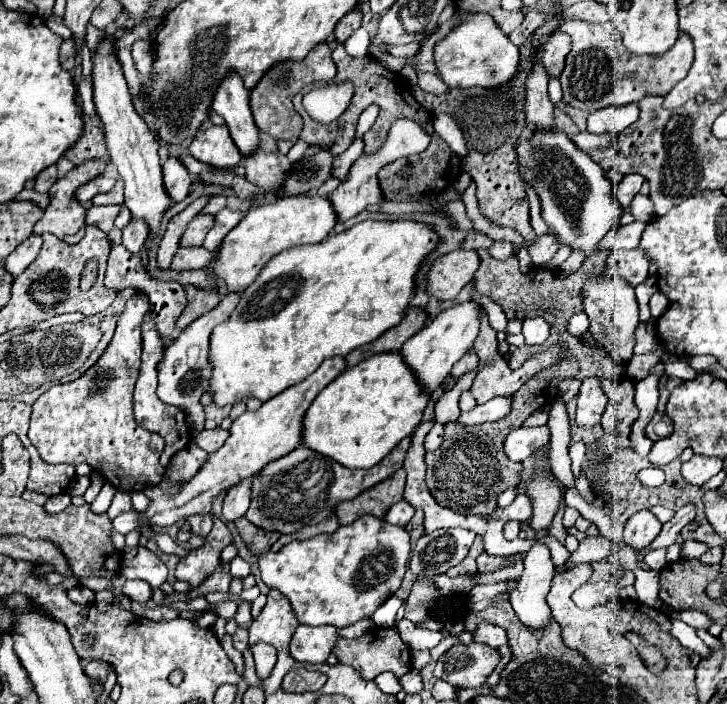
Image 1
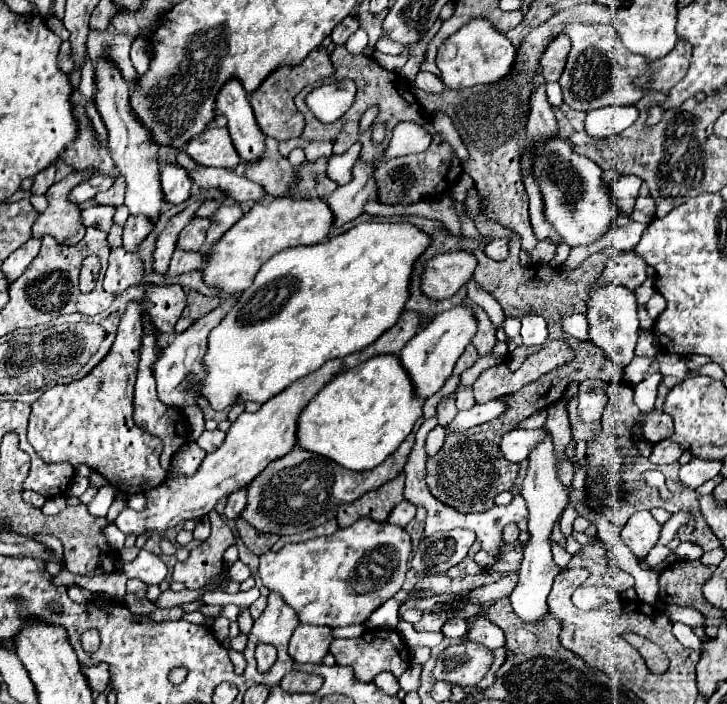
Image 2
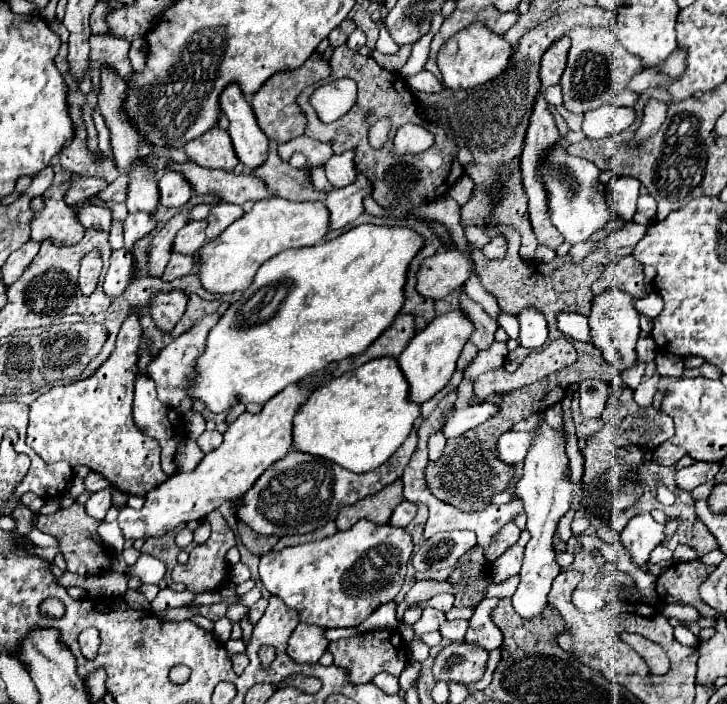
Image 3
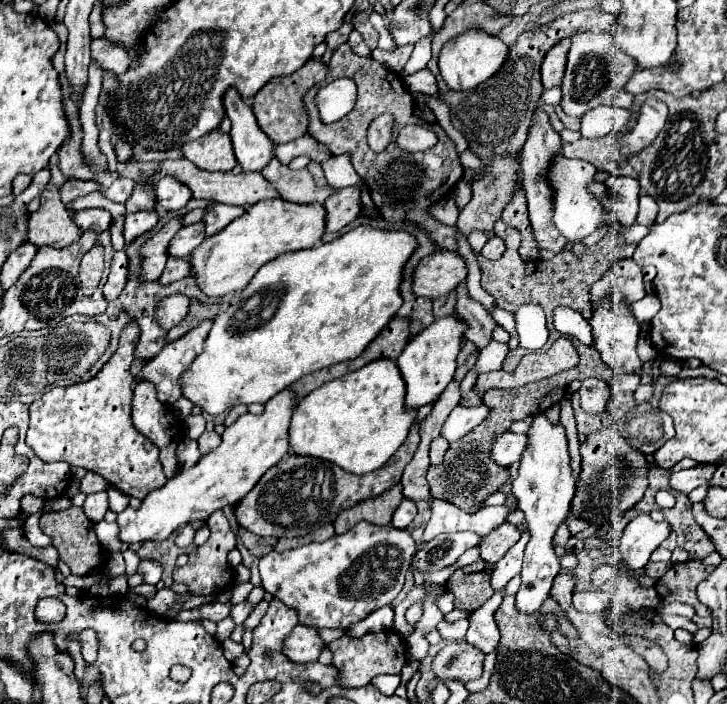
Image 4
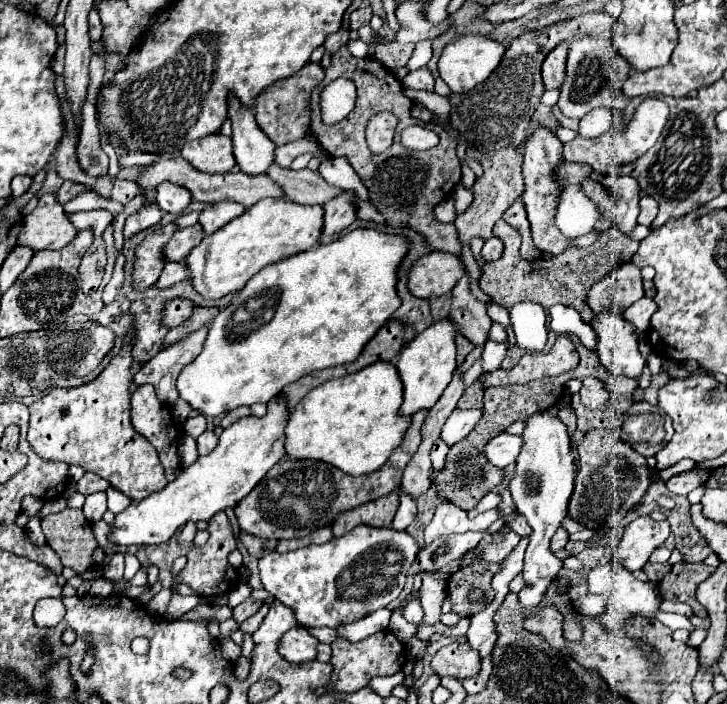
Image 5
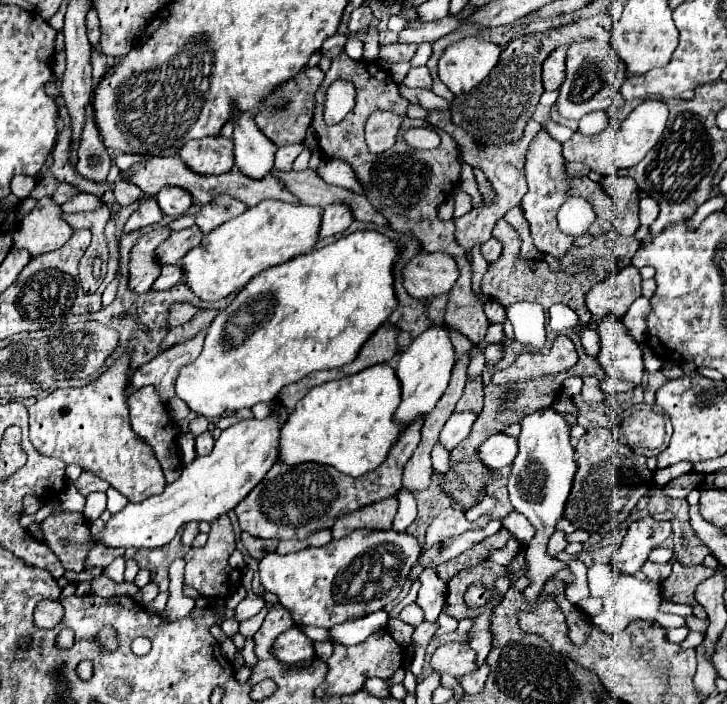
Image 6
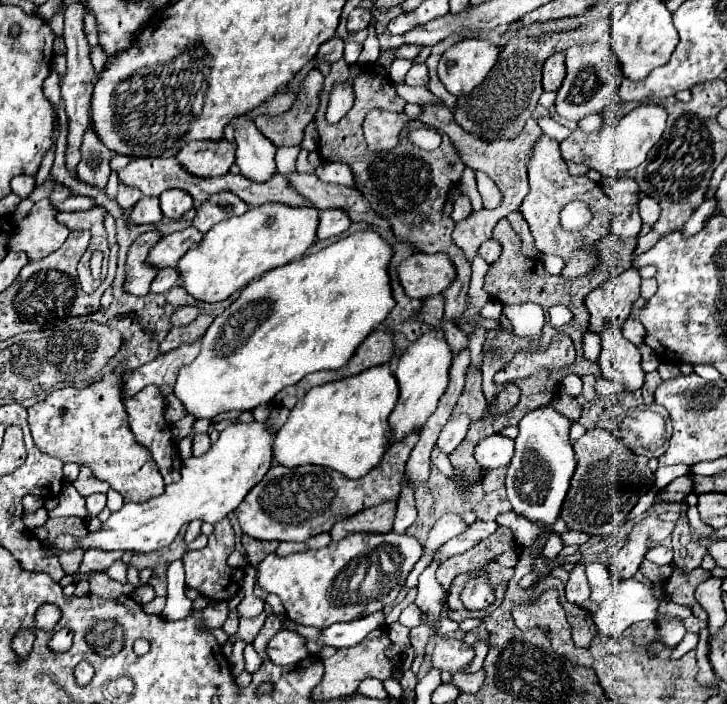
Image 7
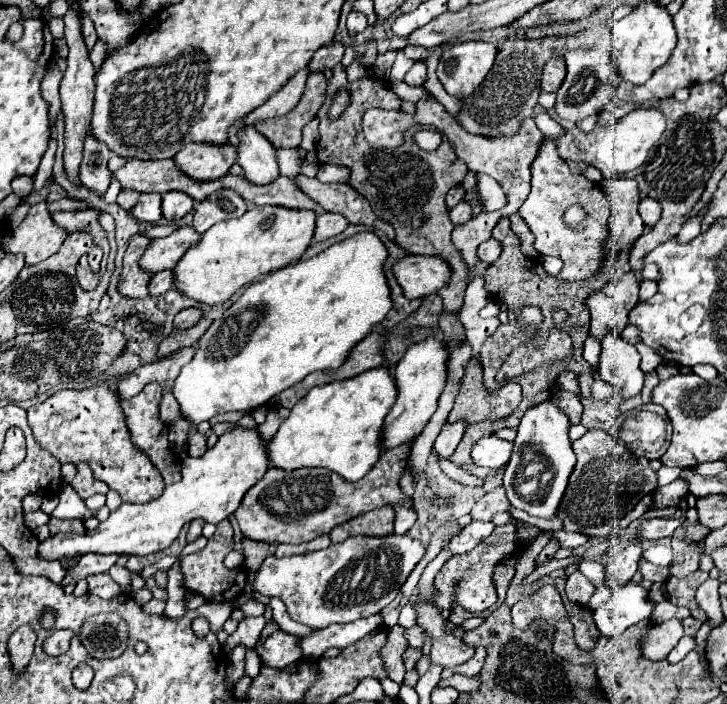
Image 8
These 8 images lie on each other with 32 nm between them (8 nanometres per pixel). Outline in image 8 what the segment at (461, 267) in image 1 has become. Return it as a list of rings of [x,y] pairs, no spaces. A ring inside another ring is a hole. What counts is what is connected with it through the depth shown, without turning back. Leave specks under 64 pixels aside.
[[[410,254],[396,262],[394,274],[406,298],[424,298],[436,294],[452,278],[450,264],[440,256]]]

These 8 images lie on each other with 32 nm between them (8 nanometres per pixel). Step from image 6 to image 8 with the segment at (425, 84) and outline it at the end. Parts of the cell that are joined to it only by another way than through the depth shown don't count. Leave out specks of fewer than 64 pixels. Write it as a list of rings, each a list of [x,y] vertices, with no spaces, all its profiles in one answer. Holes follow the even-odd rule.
[[[416,62],[408,70],[408,74],[404,76],[404,82],[408,86],[424,86],[424,82],[426,82],[426,64],[424,62]]]

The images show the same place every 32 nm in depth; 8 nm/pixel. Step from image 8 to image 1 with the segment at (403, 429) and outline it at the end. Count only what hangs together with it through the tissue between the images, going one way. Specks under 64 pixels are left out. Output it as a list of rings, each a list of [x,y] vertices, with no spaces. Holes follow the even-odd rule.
[[[462,302],[454,304],[452,308],[440,312],[436,318],[432,318],[418,334],[414,334],[404,346],[402,346],[402,356],[406,364],[418,374],[418,380],[428,388],[428,392],[436,390],[444,378],[450,374],[454,362],[458,362],[474,344],[478,332],[480,332],[480,322],[486,316],[486,310],[474,302]]]

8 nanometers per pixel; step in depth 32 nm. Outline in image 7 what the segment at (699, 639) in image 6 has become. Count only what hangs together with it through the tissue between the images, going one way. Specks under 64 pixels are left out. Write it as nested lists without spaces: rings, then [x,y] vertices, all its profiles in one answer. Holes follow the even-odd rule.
[[[687,633],[682,641],[674,648],[672,652],[672,659],[677,660],[678,658],[681,658],[686,652],[695,649],[698,642],[698,634]]]

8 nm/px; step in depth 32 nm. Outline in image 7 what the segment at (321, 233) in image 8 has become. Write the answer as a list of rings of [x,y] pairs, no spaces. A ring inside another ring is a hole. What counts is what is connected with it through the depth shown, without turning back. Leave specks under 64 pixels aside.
[[[326,208],[320,212],[320,224],[318,224],[316,236],[318,240],[332,238],[348,230],[348,226],[350,226],[350,218],[342,208]]]

